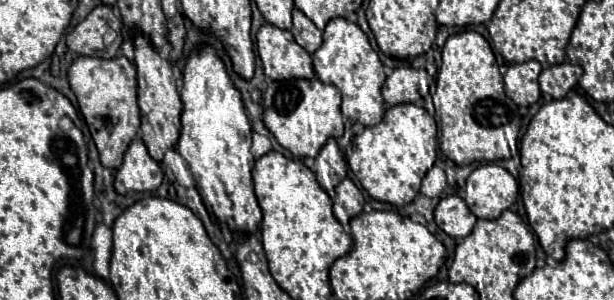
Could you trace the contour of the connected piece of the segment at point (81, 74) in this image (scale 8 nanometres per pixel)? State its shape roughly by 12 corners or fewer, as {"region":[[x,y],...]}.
{"region":[[125,57],[67,71],[101,163],[137,137],[137,71]]}

